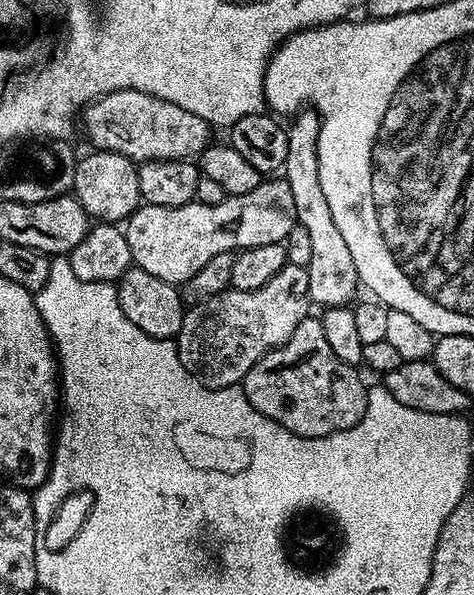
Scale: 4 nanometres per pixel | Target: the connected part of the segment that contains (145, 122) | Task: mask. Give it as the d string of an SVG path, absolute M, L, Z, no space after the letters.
M114 90L92 101L83 109L82 124L83 120L93 149L120 152L133 162L196 158L213 139L213 129L198 114L190 114L190 110L174 106L174 102L142 94L142 90Z

